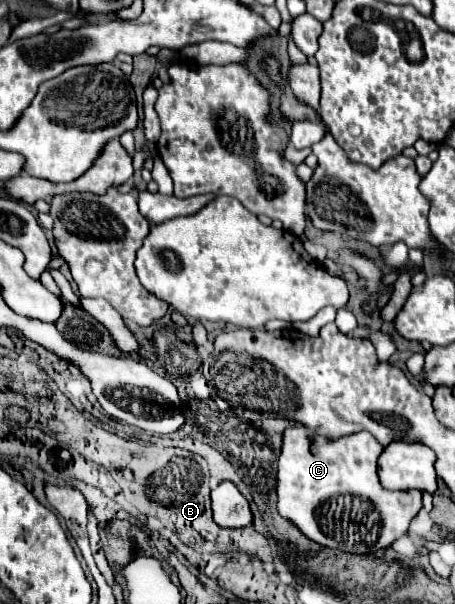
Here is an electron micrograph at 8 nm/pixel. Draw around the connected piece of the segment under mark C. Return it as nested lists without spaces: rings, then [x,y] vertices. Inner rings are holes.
[[[287,428],[283,436],[283,448],[277,466],[277,510],[283,518],[291,520],[307,538],[313,542],[339,548],[351,554],[371,554],[381,548],[391,546],[401,538],[413,516],[421,510],[421,492],[419,490],[385,490],[377,476],[377,456],[381,454],[381,444],[369,432],[355,432],[343,436],[335,442],[321,444],[317,450],[311,450],[311,436],[305,428]]]

